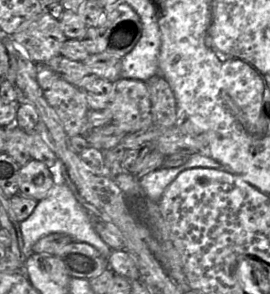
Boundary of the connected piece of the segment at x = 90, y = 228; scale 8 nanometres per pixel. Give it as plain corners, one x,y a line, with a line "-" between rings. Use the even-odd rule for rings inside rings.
55,172
55,184
52,189
49,191
47,196
38,201
33,213
23,222
19,223
20,231
23,238
23,245
25,248
26,254
31,254
33,245
42,237
52,234
52,233
61,233
69,236
75,242
85,242
93,247
95,247
104,257
109,259
109,256
112,252
112,249
102,240
95,229
94,218
91,214
85,209
85,207
77,200
71,189
64,182
63,178
57,178

